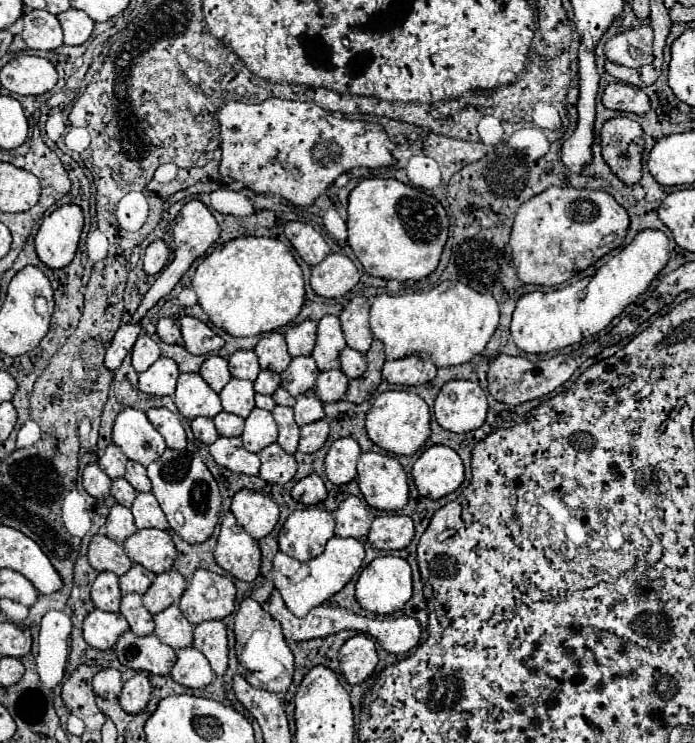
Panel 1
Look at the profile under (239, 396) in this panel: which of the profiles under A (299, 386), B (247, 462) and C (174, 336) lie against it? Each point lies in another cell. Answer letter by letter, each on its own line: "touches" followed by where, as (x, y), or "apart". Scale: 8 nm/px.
A: apart
B: apart
C: apart

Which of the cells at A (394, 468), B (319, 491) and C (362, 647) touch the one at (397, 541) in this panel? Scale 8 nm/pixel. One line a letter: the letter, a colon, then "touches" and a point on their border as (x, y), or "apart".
A: touches (391, 512)
B: apart
C: apart

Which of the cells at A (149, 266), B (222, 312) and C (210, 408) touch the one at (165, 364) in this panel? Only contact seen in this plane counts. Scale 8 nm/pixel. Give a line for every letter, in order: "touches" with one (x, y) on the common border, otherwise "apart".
A: apart
B: apart
C: touches (176, 384)

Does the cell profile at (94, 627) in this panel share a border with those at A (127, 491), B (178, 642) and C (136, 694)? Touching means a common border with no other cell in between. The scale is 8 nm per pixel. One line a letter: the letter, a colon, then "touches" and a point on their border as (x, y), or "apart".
A: apart
B: apart
C: apart

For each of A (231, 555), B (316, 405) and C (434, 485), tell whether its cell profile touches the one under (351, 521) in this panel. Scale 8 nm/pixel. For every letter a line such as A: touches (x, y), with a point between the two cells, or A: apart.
A: apart
B: apart
C: apart

